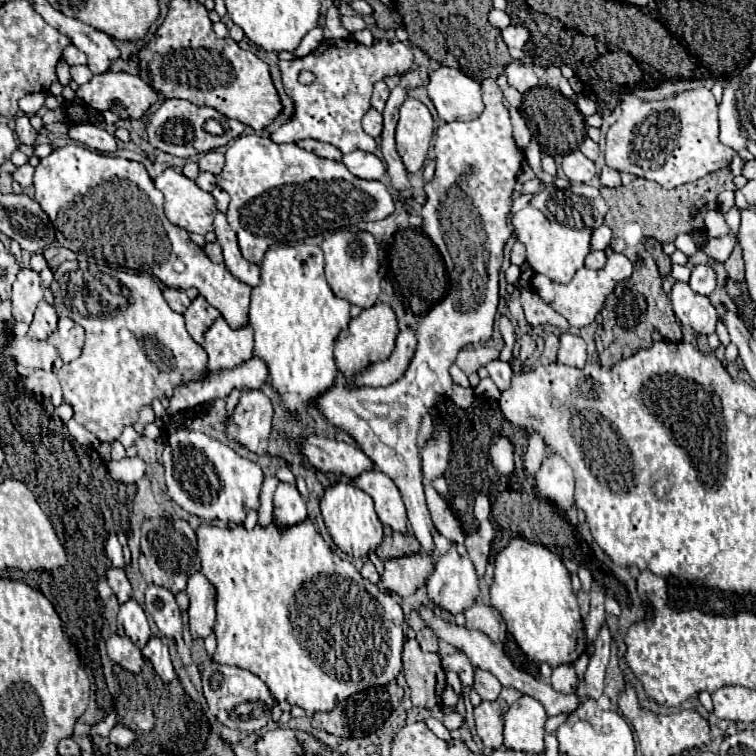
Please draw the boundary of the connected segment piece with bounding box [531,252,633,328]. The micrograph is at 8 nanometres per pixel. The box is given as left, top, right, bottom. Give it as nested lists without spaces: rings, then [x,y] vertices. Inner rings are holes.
[[[609,252],[607,262],[601,270],[589,270],[589,268],[583,266],[583,268],[577,270],[575,278],[569,284],[559,284],[559,282],[553,282],[547,276],[535,274],[531,286],[557,314],[567,318],[569,326],[583,328],[583,326],[591,324],[595,320],[595,316],[601,312],[605,298],[613,292],[613,284],[619,284],[621,280],[627,280],[631,274],[633,274],[633,264],[629,262],[629,258],[623,256],[623,254],[617,254],[617,252]]]

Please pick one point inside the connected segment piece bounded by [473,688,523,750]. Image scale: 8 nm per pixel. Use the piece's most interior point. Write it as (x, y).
(488, 715)

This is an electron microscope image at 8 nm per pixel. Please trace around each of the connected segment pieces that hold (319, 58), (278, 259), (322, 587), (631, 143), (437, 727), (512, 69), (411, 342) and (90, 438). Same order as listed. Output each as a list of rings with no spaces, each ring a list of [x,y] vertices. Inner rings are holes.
[[[349,38],[339,40],[323,40],[317,50],[303,58],[295,60],[279,60],[281,80],[285,92],[295,104],[295,112],[289,122],[285,122],[279,130],[275,130],[269,138],[277,144],[297,144],[299,140],[313,138],[321,142],[329,142],[337,146],[343,154],[353,150],[375,152],[377,142],[369,134],[365,134],[361,120],[365,112],[371,108],[371,92],[373,84],[381,82],[389,76],[401,76],[413,66],[413,46],[407,42],[391,42],[387,38],[379,38],[373,46],[363,46]],[[301,70],[311,70],[315,74],[315,82],[311,86],[303,86],[297,80]]]
[[[305,242],[273,244],[265,252],[261,262],[261,284],[251,292],[249,324],[255,330],[255,356],[269,364],[271,386],[281,394],[289,412],[305,412],[311,400],[337,382],[339,370],[333,356],[333,340],[347,328],[351,304],[345,298],[337,298],[325,280],[323,250]]]
[[[303,520],[299,524],[285,526],[285,528],[279,528],[275,522],[271,522],[269,526],[257,524],[251,532],[247,532],[241,524],[235,528],[217,528],[217,526],[203,524],[197,528],[197,552],[201,560],[201,574],[213,584],[217,592],[215,598],[217,600],[217,622],[215,622],[217,650],[213,654],[215,662],[235,664],[243,670],[251,670],[269,686],[269,692],[275,700],[287,700],[291,706],[299,706],[307,712],[331,712],[337,706],[337,702],[345,700],[347,696],[365,690],[369,686],[389,684],[401,672],[401,652],[405,640],[403,640],[403,612],[399,602],[387,590],[381,590],[377,584],[365,580],[351,562],[333,554],[333,550],[315,530],[311,520]]]
[[[697,88],[679,92],[663,100],[641,100],[633,92],[617,92],[621,106],[619,120],[607,132],[605,162],[617,172],[629,172],[653,182],[659,182],[663,188],[675,188],[685,182],[693,182],[705,174],[719,172],[731,164],[737,152],[719,142],[719,124],[717,124],[717,102],[709,88]]]
[[[431,716],[431,718],[427,718],[427,720],[425,720],[425,724],[427,724],[427,726],[429,726],[429,728],[439,736],[439,738],[443,738],[443,740],[449,740],[449,738],[451,738],[449,730],[447,730],[447,728],[437,720],[437,718],[433,718],[433,716]]]
[[[513,60],[513,62],[505,68],[505,76],[507,76],[509,84],[511,84],[515,90],[519,90],[521,94],[525,94],[527,90],[531,90],[531,88],[537,86],[537,76],[535,76],[535,72],[533,72],[529,66],[525,66],[523,62],[519,62],[519,60]]]
[[[413,328],[401,330],[397,336],[393,354],[385,362],[369,366],[369,370],[365,370],[363,374],[355,378],[355,384],[357,386],[389,386],[397,382],[409,368],[415,356],[415,348],[417,348],[417,332]]]
[[[69,420],[67,422],[67,430],[69,430],[69,434],[77,440],[77,442],[81,442],[81,444],[89,444],[89,446],[99,446],[99,440],[97,440],[97,436],[93,436],[85,426],[81,426],[79,422],[75,422],[75,420]]]

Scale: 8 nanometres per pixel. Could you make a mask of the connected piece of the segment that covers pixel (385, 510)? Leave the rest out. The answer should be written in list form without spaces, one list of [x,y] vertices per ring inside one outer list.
[[[369,470],[351,482],[373,498],[375,512],[385,526],[391,526],[395,532],[407,530],[407,514],[401,494],[389,476],[379,470]]]

